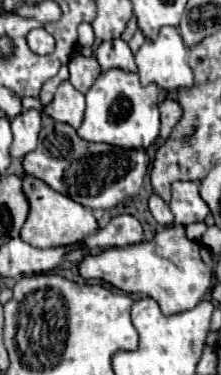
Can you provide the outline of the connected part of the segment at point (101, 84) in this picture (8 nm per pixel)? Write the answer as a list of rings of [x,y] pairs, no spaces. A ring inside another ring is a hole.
[[[110,69],[100,73],[94,85],[86,93],[86,109],[78,135],[94,143],[110,143],[116,147],[146,149],[154,143],[160,129],[158,115],[158,87],[140,85],[138,73],[128,73],[122,69]]]

